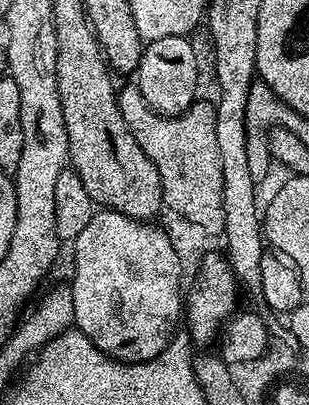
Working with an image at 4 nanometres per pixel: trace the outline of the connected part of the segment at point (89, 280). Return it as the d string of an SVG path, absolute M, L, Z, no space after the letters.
M99 208L92 223L80 231L72 243L74 249L74 278L68 281L72 291L74 325L104 355L128 364L156 359L160 351L170 346L175 336L174 328L179 328L184 313L184 288L182 289L181 262L173 249L172 239L161 224L149 220L138 220L116 210Z

